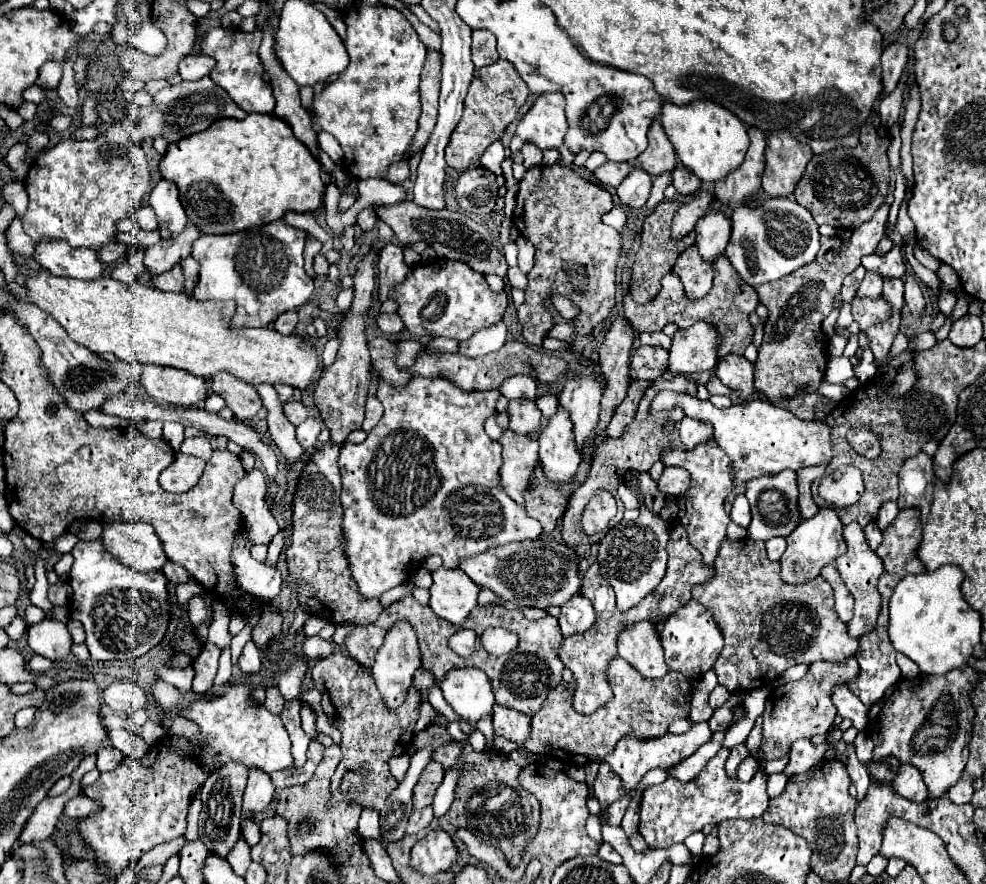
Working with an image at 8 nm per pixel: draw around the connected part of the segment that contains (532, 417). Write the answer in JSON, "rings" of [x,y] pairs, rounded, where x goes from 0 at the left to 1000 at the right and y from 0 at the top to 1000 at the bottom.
{"rings":[[[534,452],[516,455],[514,468],[516,468],[516,484],[522,491],[543,495],[545,489],[549,486],[549,466],[543,459],[543,455],[534,455]]]}

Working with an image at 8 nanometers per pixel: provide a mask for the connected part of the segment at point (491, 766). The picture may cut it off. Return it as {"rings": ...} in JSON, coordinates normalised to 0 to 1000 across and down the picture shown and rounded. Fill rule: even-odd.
{"rings":[[[459,837],[439,848],[439,860],[443,860],[449,867],[449,871],[463,869],[468,871],[468,878],[463,882],[461,905],[455,919],[447,925],[441,925],[435,932],[435,939],[447,937],[453,943],[461,946],[461,939],[470,937],[472,932],[472,937],[482,946],[486,946],[488,950],[506,957],[512,964],[516,977],[524,980],[532,957],[547,939],[547,910],[543,900],[539,900],[524,887],[528,867],[524,867],[514,853],[506,848],[482,851],[478,848],[476,839],[472,839],[472,846],[474,848],[468,851],[468,839]]]}

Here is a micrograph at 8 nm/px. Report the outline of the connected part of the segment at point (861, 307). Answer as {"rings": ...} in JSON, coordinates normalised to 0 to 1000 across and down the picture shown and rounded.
{"rings":[[[867,335],[863,339],[863,355],[865,362],[873,369],[873,373],[879,373],[883,367],[900,362],[904,357],[904,346],[896,342],[896,337],[881,339],[881,337]]]}

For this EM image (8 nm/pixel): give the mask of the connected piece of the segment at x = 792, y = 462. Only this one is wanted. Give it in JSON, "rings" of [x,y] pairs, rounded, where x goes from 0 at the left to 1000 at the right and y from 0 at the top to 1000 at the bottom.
{"rings":[[[672,441],[664,448],[660,464],[681,464],[685,459],[691,459],[699,473],[723,480],[723,495],[743,520],[743,536],[749,548],[756,548],[762,541],[788,536],[796,529],[810,532],[814,527],[829,527],[845,520],[843,484],[839,477],[810,475],[802,466],[784,459],[780,452],[766,452],[756,459],[745,457],[737,464],[729,464],[719,452]]]}

